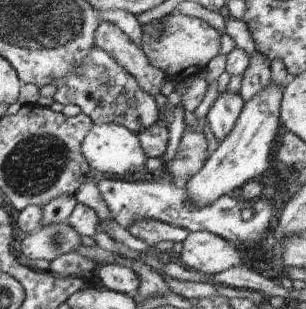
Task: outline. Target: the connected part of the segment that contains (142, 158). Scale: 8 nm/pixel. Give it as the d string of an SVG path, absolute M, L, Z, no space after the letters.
M116 123L94 125L82 141L82 154L91 169L115 176L138 172L148 158L136 134Z

